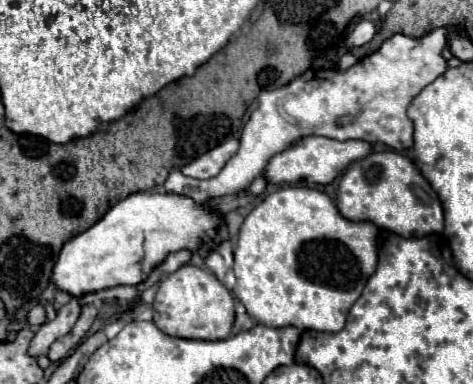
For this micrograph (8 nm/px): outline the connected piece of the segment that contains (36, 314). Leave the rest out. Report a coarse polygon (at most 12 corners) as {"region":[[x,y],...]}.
{"region":[[41,304],[29,310],[27,322],[39,326],[47,320]]}

